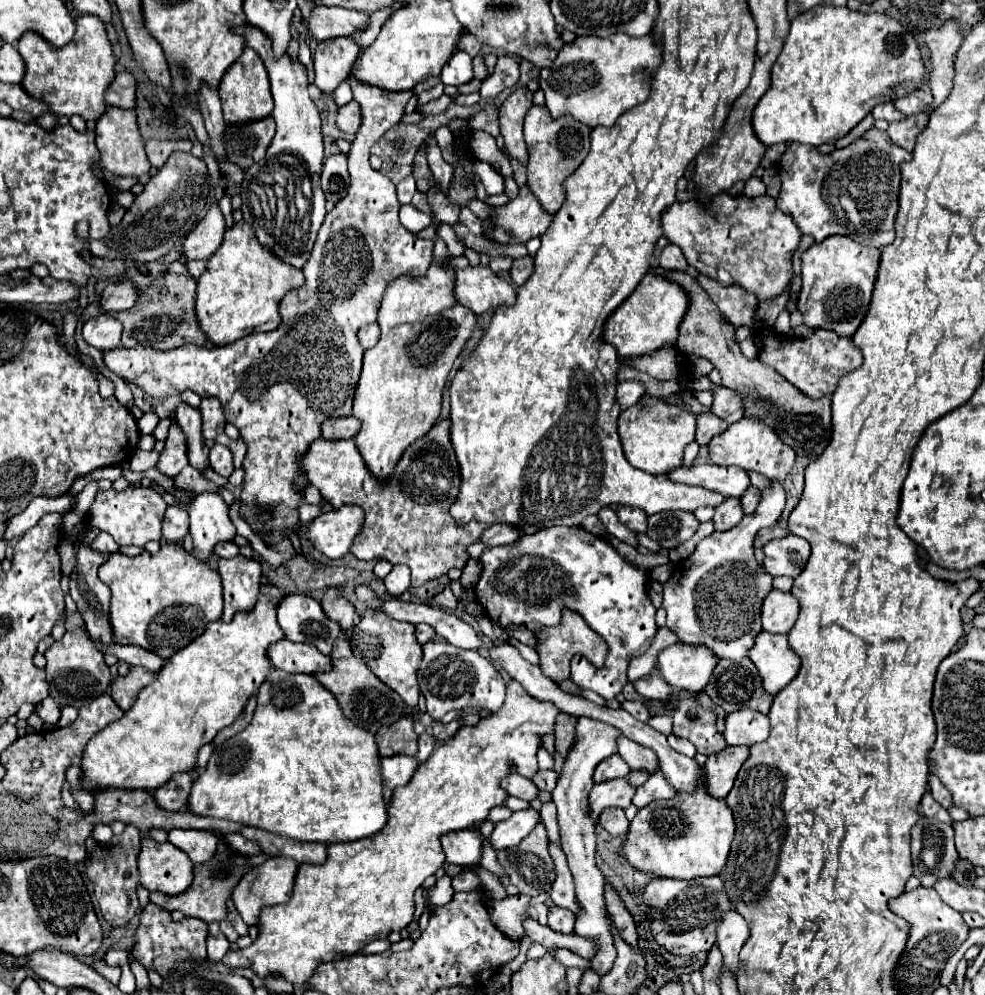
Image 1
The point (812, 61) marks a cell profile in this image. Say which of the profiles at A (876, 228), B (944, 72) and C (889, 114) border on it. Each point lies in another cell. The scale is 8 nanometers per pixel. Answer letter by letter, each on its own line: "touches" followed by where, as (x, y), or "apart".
A: touches (803, 143)
B: touches (929, 72)
C: touches (879, 102)

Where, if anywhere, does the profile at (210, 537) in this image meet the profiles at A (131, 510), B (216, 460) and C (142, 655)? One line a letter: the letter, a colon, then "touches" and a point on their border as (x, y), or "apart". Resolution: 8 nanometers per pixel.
A: apart
B: apart
C: apart

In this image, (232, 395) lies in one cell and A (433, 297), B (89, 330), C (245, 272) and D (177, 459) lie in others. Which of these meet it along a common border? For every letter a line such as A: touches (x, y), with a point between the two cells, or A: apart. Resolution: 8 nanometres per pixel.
A: touches (405, 274)
B: touches (112, 348)
C: touches (279, 315)
D: apart

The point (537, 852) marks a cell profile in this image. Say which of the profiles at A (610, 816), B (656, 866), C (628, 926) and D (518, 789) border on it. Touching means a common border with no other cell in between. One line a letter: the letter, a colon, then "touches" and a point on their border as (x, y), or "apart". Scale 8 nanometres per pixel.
A: apart
B: apart
C: apart
D: apart

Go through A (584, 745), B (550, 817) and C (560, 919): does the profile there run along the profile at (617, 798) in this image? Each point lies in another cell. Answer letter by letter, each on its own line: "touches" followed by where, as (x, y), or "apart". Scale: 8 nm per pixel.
A: touches (589, 804)
B: apart
C: apart

